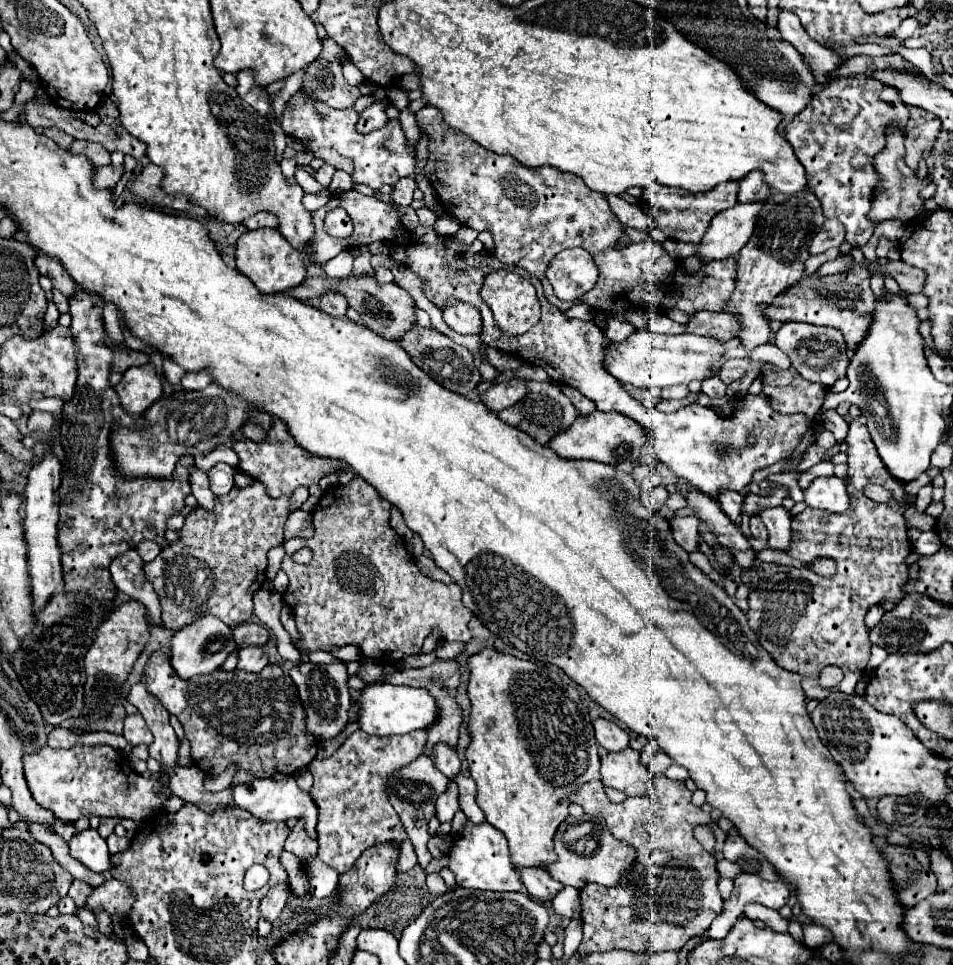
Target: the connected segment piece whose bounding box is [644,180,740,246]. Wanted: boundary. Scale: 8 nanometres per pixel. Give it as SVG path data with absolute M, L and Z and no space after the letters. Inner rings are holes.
M734 180L734 182L724 182L724 184L718 184L714 190L708 190L708 192L688 192L688 190L680 190L680 188L668 188L668 186L652 186L652 188L646 188L644 194L646 194L646 202L644 208L650 212L648 216L654 220L654 224L672 240L682 240L682 242L692 242L692 244L700 244L702 242L702 236L704 236L704 230L708 230L710 226L710 220L726 210L726 208L732 208L738 204L738 186L740 182Z

